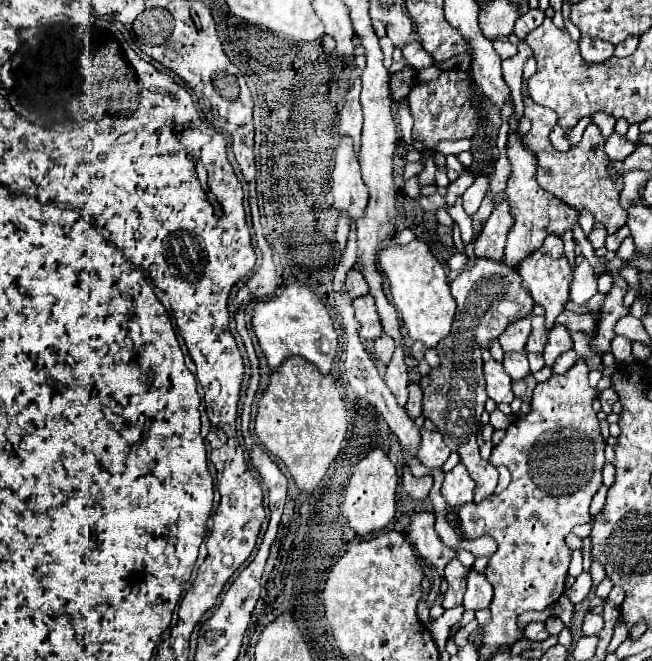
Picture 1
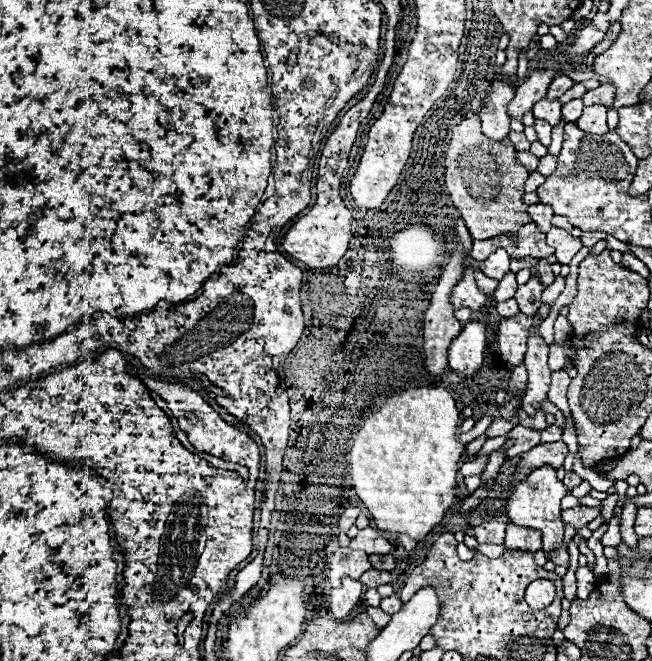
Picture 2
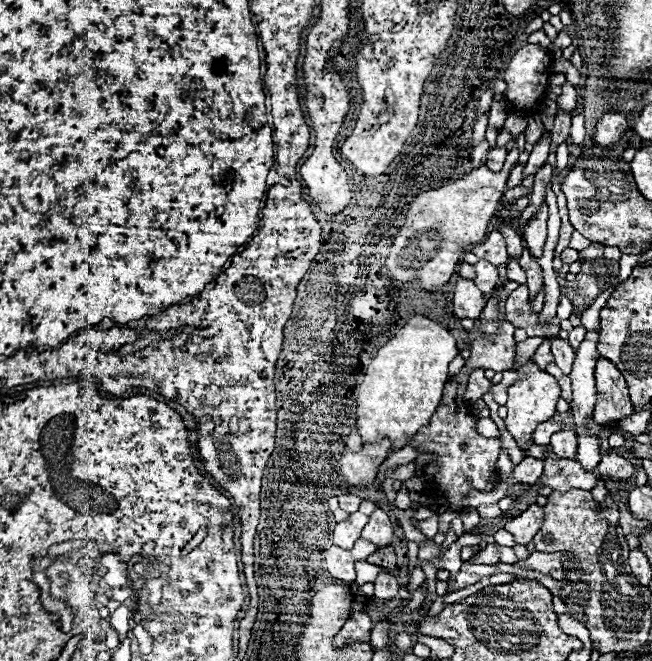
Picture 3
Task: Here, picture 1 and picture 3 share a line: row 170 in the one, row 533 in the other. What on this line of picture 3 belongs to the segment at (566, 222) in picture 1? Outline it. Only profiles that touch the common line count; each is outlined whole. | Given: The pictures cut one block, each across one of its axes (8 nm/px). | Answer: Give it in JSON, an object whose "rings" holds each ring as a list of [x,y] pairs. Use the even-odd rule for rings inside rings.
{"rings":[[[532,504],[528,510],[524,510],[518,518],[510,520],[506,524],[506,530],[514,536],[518,544],[530,544],[534,534],[544,526],[544,508],[538,504]]]}

